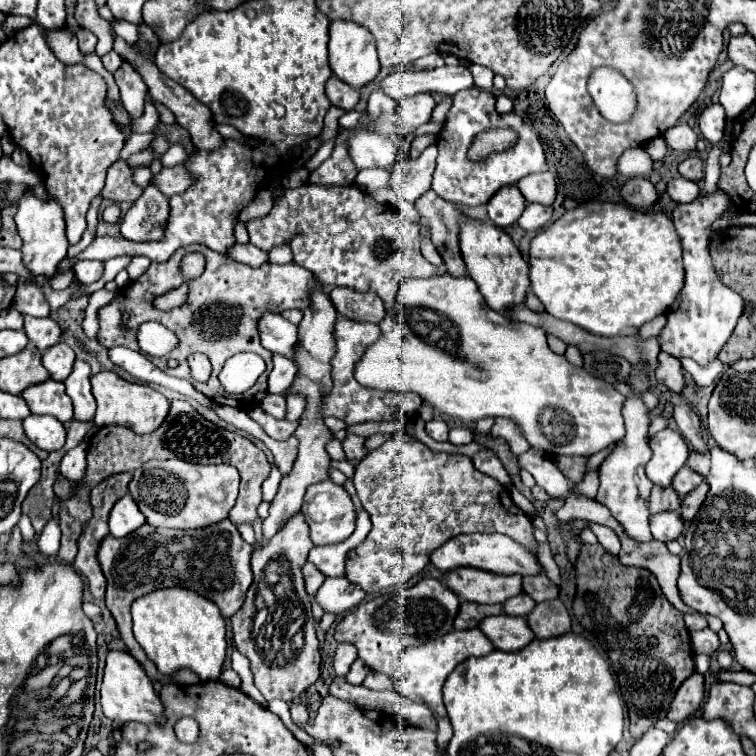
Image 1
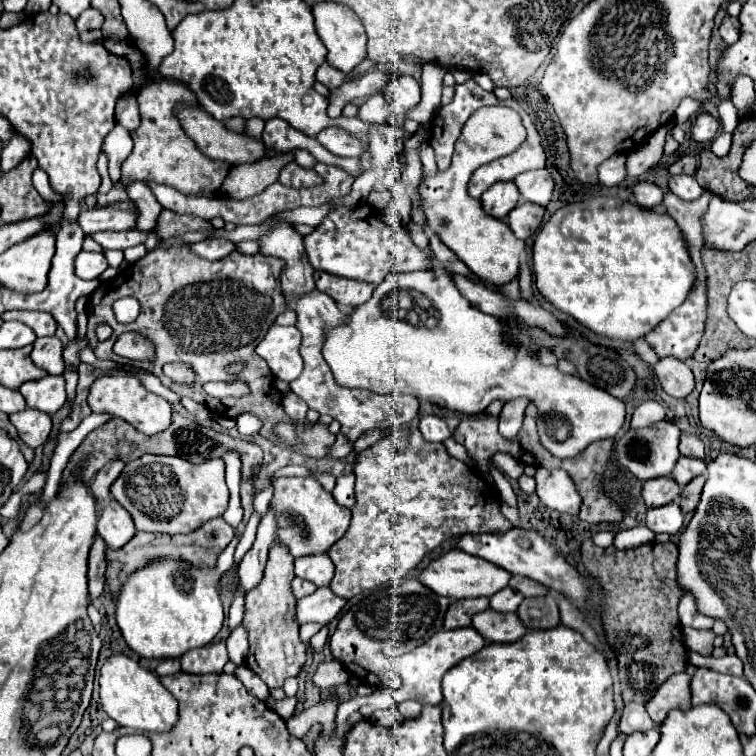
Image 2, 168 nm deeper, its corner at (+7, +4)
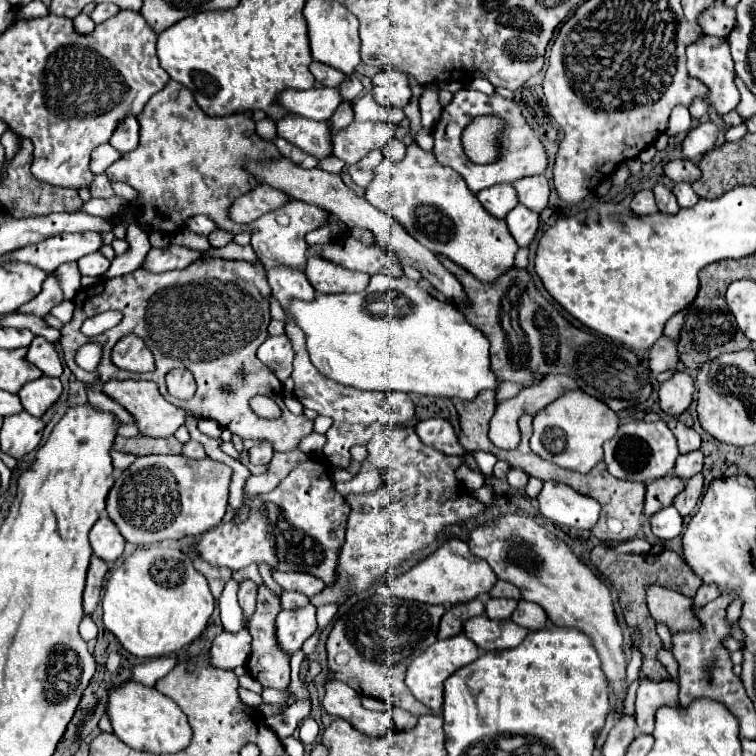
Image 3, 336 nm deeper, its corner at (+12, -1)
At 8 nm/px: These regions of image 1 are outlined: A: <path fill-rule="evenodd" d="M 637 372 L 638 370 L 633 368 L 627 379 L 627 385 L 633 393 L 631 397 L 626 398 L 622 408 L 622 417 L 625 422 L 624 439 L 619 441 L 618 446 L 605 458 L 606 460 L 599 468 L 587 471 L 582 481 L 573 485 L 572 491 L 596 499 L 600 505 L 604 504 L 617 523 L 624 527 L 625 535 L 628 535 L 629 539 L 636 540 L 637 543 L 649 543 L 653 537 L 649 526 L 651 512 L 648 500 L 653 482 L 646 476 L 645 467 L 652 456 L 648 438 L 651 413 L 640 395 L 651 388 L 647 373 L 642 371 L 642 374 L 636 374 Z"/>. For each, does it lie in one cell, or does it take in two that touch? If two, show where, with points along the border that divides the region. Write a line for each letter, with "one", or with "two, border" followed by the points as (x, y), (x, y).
A: two, border (599, 468), (598, 483), (595, 498)

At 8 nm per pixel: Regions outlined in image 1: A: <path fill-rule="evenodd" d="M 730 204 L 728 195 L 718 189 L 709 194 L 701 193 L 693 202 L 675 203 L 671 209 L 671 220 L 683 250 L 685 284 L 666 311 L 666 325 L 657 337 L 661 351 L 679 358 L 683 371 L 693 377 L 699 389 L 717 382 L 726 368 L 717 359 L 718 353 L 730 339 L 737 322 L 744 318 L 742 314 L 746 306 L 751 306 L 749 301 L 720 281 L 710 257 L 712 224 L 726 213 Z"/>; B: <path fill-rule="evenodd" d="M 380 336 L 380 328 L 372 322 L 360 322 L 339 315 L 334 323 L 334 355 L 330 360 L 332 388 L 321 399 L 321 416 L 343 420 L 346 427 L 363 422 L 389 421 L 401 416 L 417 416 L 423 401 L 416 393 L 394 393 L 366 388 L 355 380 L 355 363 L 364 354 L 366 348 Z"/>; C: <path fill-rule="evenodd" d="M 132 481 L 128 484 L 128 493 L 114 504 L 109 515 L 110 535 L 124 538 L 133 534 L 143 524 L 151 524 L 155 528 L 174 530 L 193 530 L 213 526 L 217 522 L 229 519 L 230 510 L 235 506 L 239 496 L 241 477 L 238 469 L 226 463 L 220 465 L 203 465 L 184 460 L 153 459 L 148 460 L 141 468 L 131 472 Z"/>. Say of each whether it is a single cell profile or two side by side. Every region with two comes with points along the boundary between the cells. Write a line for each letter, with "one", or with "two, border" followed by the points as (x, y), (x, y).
A: two, border (716, 358), (705, 366), (699, 365), (690, 357), (681, 357), (679, 359)
B: one
C: two, border (128, 492), (137, 507), (146, 522)

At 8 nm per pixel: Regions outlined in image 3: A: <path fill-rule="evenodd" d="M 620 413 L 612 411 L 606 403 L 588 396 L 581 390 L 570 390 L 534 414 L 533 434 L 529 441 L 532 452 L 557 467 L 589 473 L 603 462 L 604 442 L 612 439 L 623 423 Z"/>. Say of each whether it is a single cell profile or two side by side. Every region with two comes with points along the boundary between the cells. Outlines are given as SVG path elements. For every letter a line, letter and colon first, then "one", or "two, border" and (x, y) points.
A: one

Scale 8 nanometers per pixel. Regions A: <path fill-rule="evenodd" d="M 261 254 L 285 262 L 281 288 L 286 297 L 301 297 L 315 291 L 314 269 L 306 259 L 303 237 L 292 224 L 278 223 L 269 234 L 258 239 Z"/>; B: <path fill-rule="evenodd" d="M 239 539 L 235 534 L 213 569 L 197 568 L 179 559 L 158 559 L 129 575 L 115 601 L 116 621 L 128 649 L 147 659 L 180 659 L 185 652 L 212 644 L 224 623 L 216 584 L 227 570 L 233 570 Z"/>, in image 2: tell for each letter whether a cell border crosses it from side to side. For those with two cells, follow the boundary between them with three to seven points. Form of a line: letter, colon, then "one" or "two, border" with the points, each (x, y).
A: one
B: one

